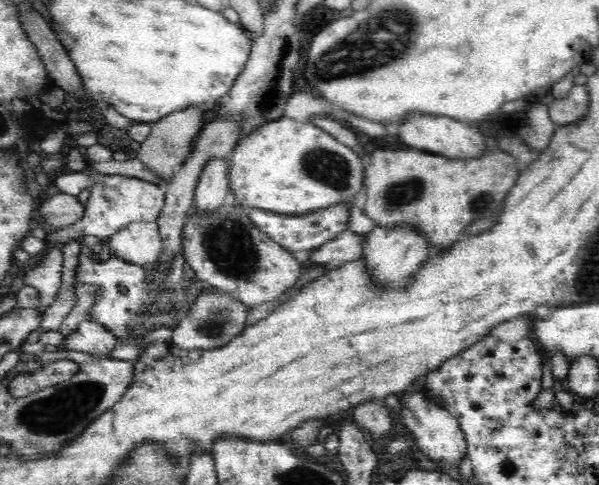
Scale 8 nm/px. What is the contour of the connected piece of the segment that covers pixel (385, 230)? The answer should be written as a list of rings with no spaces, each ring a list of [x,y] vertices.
[[[407,222],[400,226],[392,226],[392,228],[378,226],[366,234],[361,260],[369,264],[369,270],[375,272],[375,278],[380,280],[380,283],[403,289],[412,278],[412,274],[420,268],[427,254],[432,252],[430,246],[429,236],[425,236],[419,228],[415,228]]]

